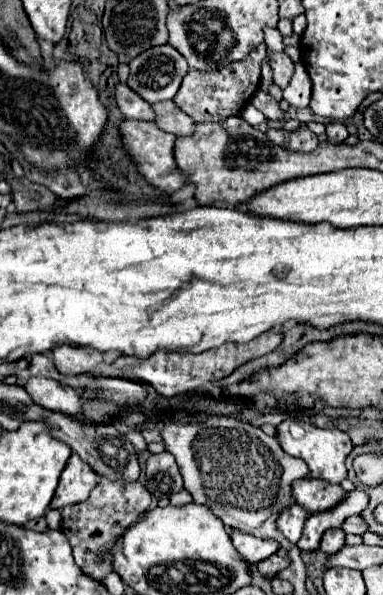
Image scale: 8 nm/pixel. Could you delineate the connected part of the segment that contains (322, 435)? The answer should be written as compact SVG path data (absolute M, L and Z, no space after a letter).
M288 418L278 426L278 442L280 442L282 450L286 450L294 458L302 458L308 464L310 478L322 478L326 482L340 484L346 478L346 464L344 462L346 462L348 454L352 452L352 442L350 442L348 434L342 430L336 430L336 428L322 430L322 428L316 428L314 424L304 424L302 436L296 438L296 434L292 432L296 424L298 424L296 420Z

